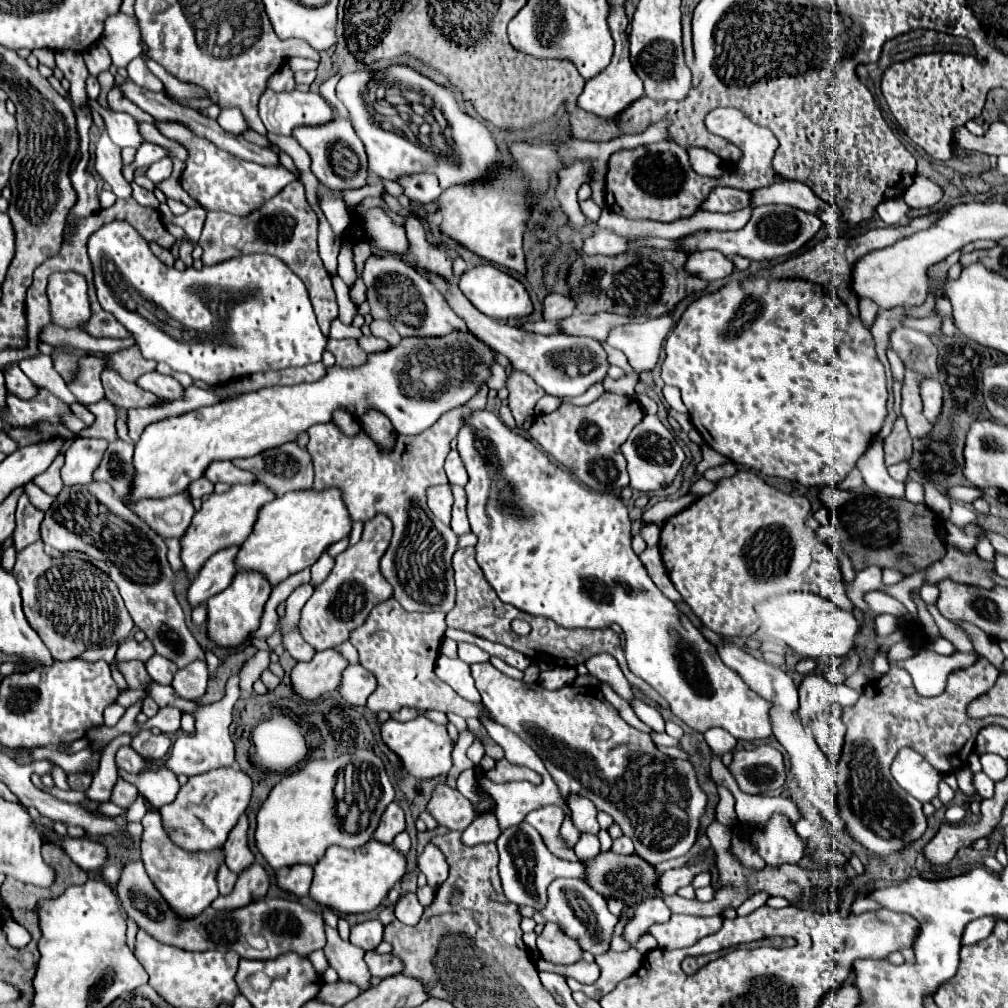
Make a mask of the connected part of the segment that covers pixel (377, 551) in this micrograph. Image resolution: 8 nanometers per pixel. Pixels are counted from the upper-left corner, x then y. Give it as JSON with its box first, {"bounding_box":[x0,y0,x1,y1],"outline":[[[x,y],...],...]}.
{"bounding_box":[300,516,392,650],"outline":[[[376,516],[364,524],[362,540],[356,546],[346,548],[332,568],[330,576],[314,588],[312,598],[302,608],[300,630],[304,632],[304,640],[316,650],[326,650],[340,646],[348,640],[350,632],[362,626],[370,614],[370,610],[384,600],[392,598],[392,586],[384,580],[380,572],[380,558],[386,554],[392,538],[392,522],[388,516]]]}

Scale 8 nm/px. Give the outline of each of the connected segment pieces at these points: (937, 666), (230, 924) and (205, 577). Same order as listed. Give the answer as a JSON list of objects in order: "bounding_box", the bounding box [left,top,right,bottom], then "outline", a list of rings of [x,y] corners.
[{"bounding_box":[890,650,978,696],"outline":[[[918,650],[918,654],[910,660],[890,662],[900,668],[906,668],[916,678],[916,690],[920,696],[938,696],[946,688],[946,676],[952,670],[968,668],[978,660],[978,652],[962,654],[956,652],[952,656],[940,656],[932,650]]]},{"bounding_box":[116,860,326,960],"outline":[[[130,860],[122,872],[122,878],[116,886],[124,912],[138,922],[140,928],[156,936],[164,944],[178,946],[190,952],[234,950],[248,960],[272,960],[288,950],[294,950],[302,956],[308,956],[312,950],[320,950],[326,944],[324,938],[324,920],[318,912],[306,910],[300,902],[292,898],[272,898],[264,896],[256,902],[250,902],[236,910],[214,910],[206,908],[198,918],[184,920],[166,904],[162,894],[156,890],[154,882],[144,870],[142,860]]]},{"bounding_box":[188,546,240,608],"outline":[[[230,546],[230,548],[216,552],[214,556],[210,556],[206,560],[206,564],[196,574],[196,580],[192,582],[192,586],[188,590],[188,602],[192,608],[198,606],[200,602],[206,602],[210,596],[214,596],[216,592],[222,592],[224,588],[230,586],[232,578],[240,570],[236,566],[238,550],[240,550],[240,546]]]}]

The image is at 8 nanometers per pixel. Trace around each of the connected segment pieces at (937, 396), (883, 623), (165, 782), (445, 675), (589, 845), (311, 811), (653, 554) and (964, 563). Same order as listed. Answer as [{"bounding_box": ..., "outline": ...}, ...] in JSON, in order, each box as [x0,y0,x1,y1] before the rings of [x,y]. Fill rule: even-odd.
[{"bounding_box":[920,378,942,424],"outline":[[[926,378],[920,384],[922,400],[924,400],[924,416],[934,424],[942,412],[942,386],[934,378]]]},{"bounding_box":[876,614,898,636],"outline":[[[882,614],[876,618],[876,632],[878,636],[888,636],[890,632],[894,632],[894,628],[898,626],[898,618],[892,614]]]},{"bounding_box":[117,768,180,808],"outline":[[[117,768],[117,773],[124,780],[136,784],[136,788],[156,808],[160,808],[166,802],[172,802],[180,790],[178,778],[172,776],[172,772],[164,772],[164,768],[160,768],[158,772],[144,772],[144,774],[130,774]]]},{"bounding_box":[435,654,480,702],"outline":[[[440,654],[435,668],[436,675],[448,686],[462,694],[466,700],[480,702],[480,694],[474,686],[474,678],[470,674],[470,666],[459,658],[449,658]]]},{"bounding_box":[574,832,600,860],"outline":[[[582,832],[580,838],[578,838],[578,842],[574,844],[574,852],[576,852],[576,856],[580,856],[582,860],[588,860],[588,856],[594,856],[596,852],[600,852],[600,842],[598,842],[596,836]]]},{"bounding_box":[256,758,394,870],"outline":[[[344,758],[334,760],[312,760],[302,770],[284,776],[270,792],[266,802],[258,812],[258,828],[256,828],[256,844],[258,850],[264,854],[268,864],[278,870],[282,866],[292,864],[316,864],[328,846],[338,844],[344,848],[358,848],[366,844],[374,830],[378,828],[380,816],[384,814],[386,806],[394,800],[394,786],[390,782],[376,778],[374,786],[374,810],[372,816],[366,816],[356,830],[348,832],[342,828],[342,822],[336,814],[336,796],[334,786],[338,778],[340,766],[346,766]]]},{"bounding_box":[640,546,682,602],"outline":[[[658,546],[646,548],[646,552],[640,554],[640,560],[642,560],[648,576],[650,576],[652,582],[664,592],[664,596],[670,598],[672,602],[682,602],[680,592],[678,592],[678,590],[672,586],[672,582],[668,580],[668,574],[666,574],[666,568],[664,568],[664,562],[662,562],[662,556],[660,556]]]},{"bounding_box":[926,546,994,588],"outline":[[[950,546],[946,556],[926,570],[926,578],[928,578],[926,584],[938,584],[944,578],[950,578],[950,580],[964,578],[962,580],[964,584],[992,588],[994,586],[992,576],[994,576],[994,564],[982,560],[976,554],[976,550],[964,554],[958,548]]]}]

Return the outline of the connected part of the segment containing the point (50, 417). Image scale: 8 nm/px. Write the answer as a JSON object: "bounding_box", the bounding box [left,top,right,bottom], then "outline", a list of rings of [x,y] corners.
{"bounding_box":[8,388,70,426],"outline":[[[40,388],[38,396],[28,402],[8,394],[8,424],[10,426],[32,426],[42,420],[58,424],[58,416],[62,412],[70,412],[68,404],[58,400],[46,388]]]}

